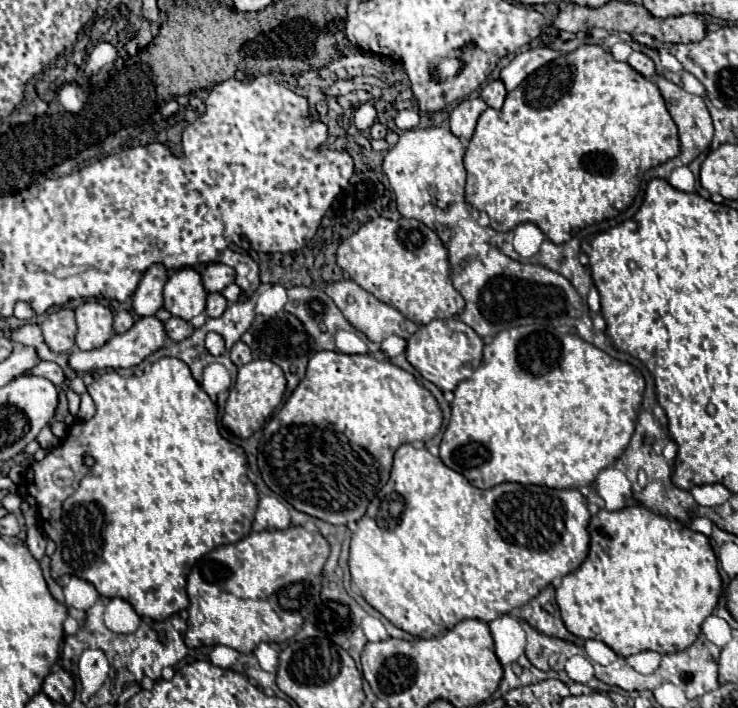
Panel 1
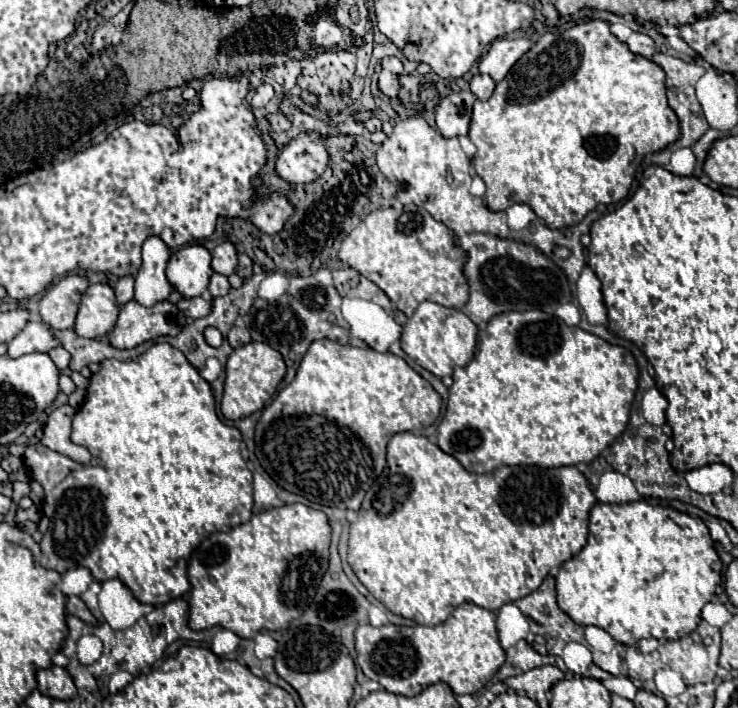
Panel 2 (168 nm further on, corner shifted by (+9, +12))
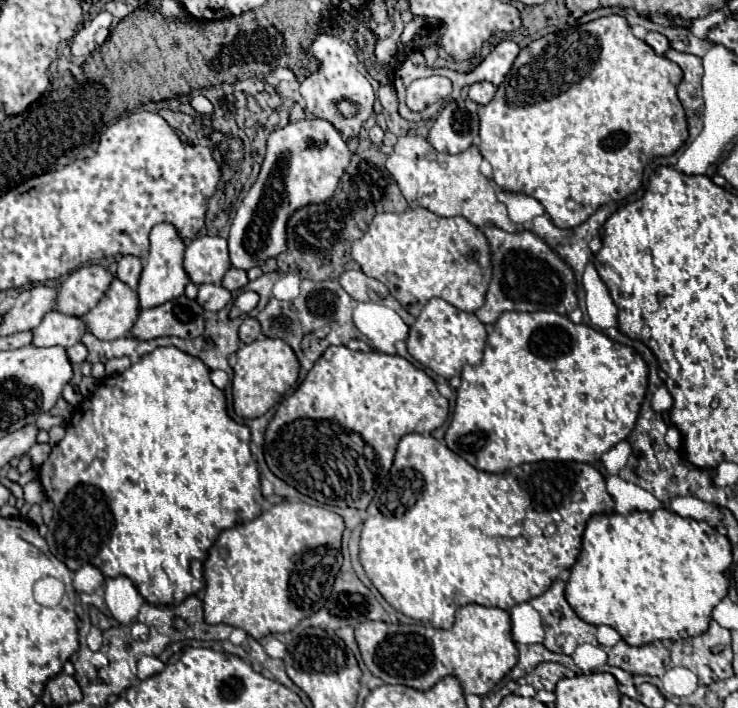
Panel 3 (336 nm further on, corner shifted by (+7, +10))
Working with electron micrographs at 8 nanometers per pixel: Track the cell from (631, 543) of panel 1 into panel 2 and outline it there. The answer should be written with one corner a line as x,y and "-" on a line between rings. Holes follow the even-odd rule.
637,500
637,502
627,502
627,504
595,504
589,512
589,538
585,548
575,554
571,560
567,560
565,564
561,564
559,574
555,578
555,588
557,588
557,604
559,608
575,622
581,626
599,626
603,628
607,634
611,634
613,640
617,640
619,644
633,644
641,638
669,638
669,640
677,640
683,638
687,634
691,634
697,624
701,622
701,608
711,602
711,598
715,596
715,588
721,582
721,560
715,552
715,544
709,536
709,530
705,526
703,520
693,518
689,514
683,514
679,510
673,508
665,508
665,506
651,506
645,500

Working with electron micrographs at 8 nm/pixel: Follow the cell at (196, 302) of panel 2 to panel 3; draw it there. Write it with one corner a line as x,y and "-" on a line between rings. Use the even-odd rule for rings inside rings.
203,284
197,294
197,302
205,310
215,310
215,312
225,308
231,302
231,298
233,298
233,294
227,288
217,286
217,284

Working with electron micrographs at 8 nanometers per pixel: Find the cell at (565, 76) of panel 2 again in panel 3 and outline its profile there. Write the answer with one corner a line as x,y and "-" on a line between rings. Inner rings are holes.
617,14
579,24
561,34
547,34
525,46
499,84
495,98
479,108
479,148
493,166
493,180
503,190
537,198
559,228
575,228
599,206
631,196
641,186
645,164
651,158
677,152
687,140
687,124
689,138
695,138
703,126
701,58
677,50
669,50
665,56
655,54
645,40
635,38
627,20

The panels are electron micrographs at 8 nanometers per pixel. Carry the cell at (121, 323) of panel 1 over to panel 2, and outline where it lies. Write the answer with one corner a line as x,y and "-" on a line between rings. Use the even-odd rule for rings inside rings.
123,276
115,284
115,304
121,306
129,300
133,300
133,276

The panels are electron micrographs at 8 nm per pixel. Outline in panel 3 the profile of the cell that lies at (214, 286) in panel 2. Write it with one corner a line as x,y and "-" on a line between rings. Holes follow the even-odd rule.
231,268
223,278
223,286
227,286
227,290
231,290
231,292
237,292
237,290
245,288
247,284
249,284
247,272
239,270
239,268

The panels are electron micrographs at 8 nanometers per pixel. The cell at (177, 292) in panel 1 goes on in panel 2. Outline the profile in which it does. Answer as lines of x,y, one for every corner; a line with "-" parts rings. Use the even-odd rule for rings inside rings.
193,244
193,246
179,248
179,250
173,252
171,258
169,258
169,264
167,264
167,280
169,280
169,284
173,286
173,290
177,290
183,298
201,296
201,294
207,290
209,276
213,274
213,270
209,268
209,264
211,264
211,252
205,250
203,246

